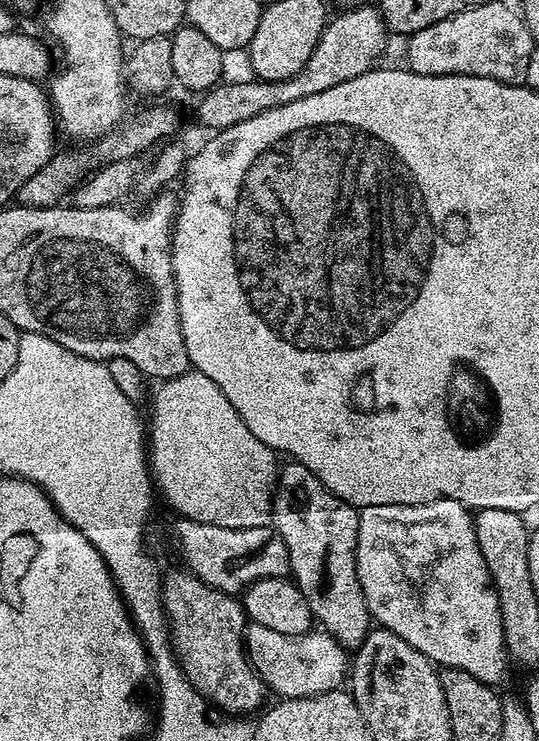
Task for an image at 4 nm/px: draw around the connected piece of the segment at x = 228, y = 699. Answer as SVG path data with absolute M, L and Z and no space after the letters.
M187 570L163 577L160 600L168 619L172 655L184 677L213 709L224 714L252 714L264 700L266 685L246 651L246 617L235 595L219 592Z

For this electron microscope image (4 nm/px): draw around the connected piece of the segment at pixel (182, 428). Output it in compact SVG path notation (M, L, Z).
M189 370L173 380L163 381L159 387L152 400L152 434L150 430L150 472L159 495L161 492L169 506L180 512L176 514L186 520L227 528L267 525L277 484L277 453L250 434L238 410L230 406L226 394L206 374Z

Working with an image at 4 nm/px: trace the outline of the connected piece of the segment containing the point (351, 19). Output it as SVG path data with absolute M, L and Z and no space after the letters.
M366 2L361 8L346 8L336 13L324 26L318 46L314 46L314 54L298 70L298 74L289 80L236 80L233 84L221 82L215 88L208 89L199 97L200 105L196 108L196 116L208 130L229 128L238 122L246 122L246 118L254 118L254 114L262 114L266 110L274 110L278 106L290 106L290 102L298 102L298 98L310 98L310 94L322 94L322 90L330 90L330 86L342 86L342 82L350 82L350 78L358 78L362 74L377 67L380 55L388 44L390 33L384 25L379 7Z

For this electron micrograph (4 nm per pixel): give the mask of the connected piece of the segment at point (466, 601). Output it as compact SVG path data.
M435 500L425 504L371 504L359 509L360 521L357 530L357 572L358 580L361 582L362 592L366 596L366 604L369 607L371 619L377 625L410 642L414 650L418 650L426 659L441 669L457 668L466 670L466 674L474 674L478 682L500 686L504 675L510 669L508 652L504 648L504 631L502 630L502 614L498 606L498 594L492 579L488 573L486 562L482 558L482 550L478 550L478 538L474 534L476 525L473 513L456 500Z

